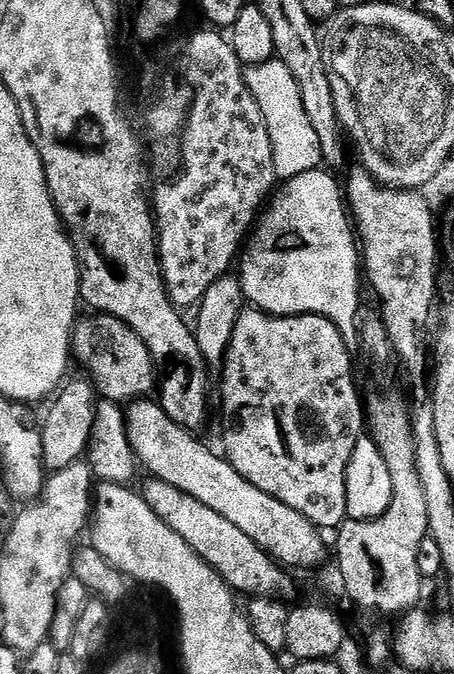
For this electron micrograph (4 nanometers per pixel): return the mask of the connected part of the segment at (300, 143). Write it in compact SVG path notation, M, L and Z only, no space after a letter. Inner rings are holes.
M277 58L261 64L249 63L244 69L244 81L250 94L254 94L258 106L262 106L262 114L270 130L277 177L287 182L298 178L298 174L306 174L310 170L320 168L325 163L324 147L318 130L314 130L313 123L310 122L310 115L306 114L302 90L299 89L289 67Z

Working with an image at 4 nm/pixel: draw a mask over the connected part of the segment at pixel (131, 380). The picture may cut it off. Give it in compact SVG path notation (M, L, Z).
M88 314L85 320L83 317L72 333L72 351L75 359L80 359L81 366L89 372L85 373L90 377L92 383L96 385L97 393L103 399L111 400L113 404L124 406L129 402L151 397L157 391L158 365L152 359L152 352L146 346L146 342L142 342L140 335L129 324L122 322L118 318L103 314Z

